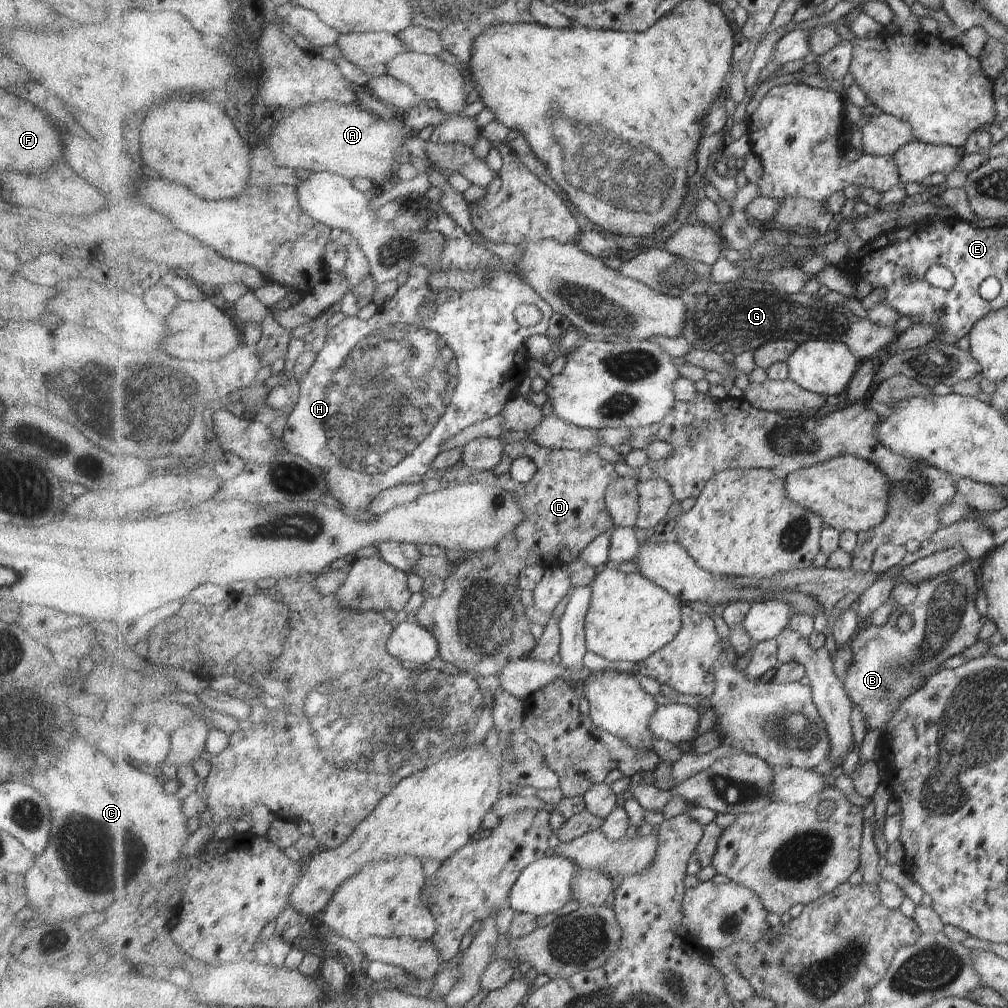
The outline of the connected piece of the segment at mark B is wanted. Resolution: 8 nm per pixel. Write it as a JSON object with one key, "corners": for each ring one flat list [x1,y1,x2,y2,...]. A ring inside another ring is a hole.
{"corners":[[967,560,958,565,955,569,937,574,933,578,923,580,917,586,917,596,911,605,899,606,896,612,891,614,889,622,885,626,864,626,859,629,859,634,853,636,849,647,855,654,855,662,849,666,849,672,843,681,845,690,853,705,861,708,865,715,865,725,870,729,878,729,885,732,887,724,891,722,893,714,901,708,905,698,918,690,923,684,923,680,935,673,935,670,948,658,961,654,966,648,972,646,978,640,978,633,985,621,975,610,975,598,977,586,975,586,975,575,971,569,971,564],[905,614,907,617,907,629,905,632,897,630,897,620,899,615]]}

